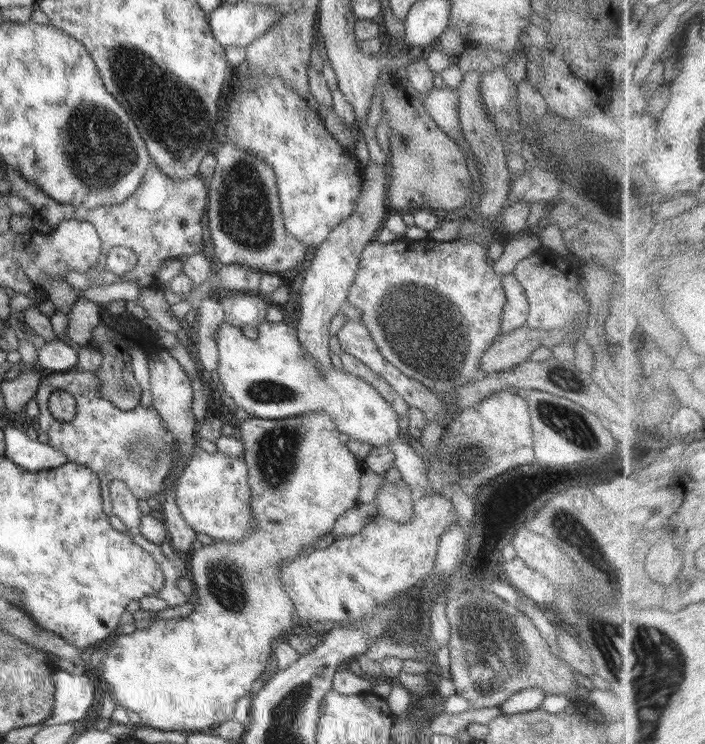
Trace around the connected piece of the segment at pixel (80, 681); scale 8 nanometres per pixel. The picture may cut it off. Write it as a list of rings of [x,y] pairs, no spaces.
[[[57,669],[52,673],[52,680],[56,688],[54,708],[52,715],[46,717],[41,724],[48,727],[66,723],[79,724],[93,702],[93,681],[82,671],[71,674]]]

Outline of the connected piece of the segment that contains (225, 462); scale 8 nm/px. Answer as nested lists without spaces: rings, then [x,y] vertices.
[[[201,448],[188,459],[181,472],[175,493],[177,508],[192,530],[208,534],[216,541],[240,542],[254,532],[251,508],[251,486],[248,485],[248,465],[244,457],[224,452],[208,453]]]

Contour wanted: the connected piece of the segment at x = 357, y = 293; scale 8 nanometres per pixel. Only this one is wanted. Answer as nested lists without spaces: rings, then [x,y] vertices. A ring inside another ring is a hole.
[[[486,228],[486,235],[478,236],[474,240],[456,238],[450,242],[438,242],[427,237],[424,240],[398,240],[391,243],[372,241],[362,251],[359,272],[352,283],[351,290],[348,292],[346,304],[362,311],[360,321],[366,325],[380,354],[405,376],[424,384],[432,393],[451,392],[463,387],[468,382],[485,378],[486,375],[478,369],[481,357],[502,330],[502,310],[504,304],[506,304],[506,295],[504,294],[504,287],[502,287],[501,275],[496,274],[492,266],[486,262],[486,256],[489,254],[488,246],[490,246],[490,242],[494,241],[492,229]]]

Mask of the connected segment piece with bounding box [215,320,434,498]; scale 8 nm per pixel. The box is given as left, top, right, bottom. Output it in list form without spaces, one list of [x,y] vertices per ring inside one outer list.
[[[223,322],[218,325],[216,343],[219,351],[218,376],[224,397],[244,409],[250,417],[267,420],[291,419],[309,412],[325,412],[335,428],[373,447],[388,447],[396,458],[396,468],[415,497],[432,496],[428,482],[427,463],[412,443],[400,439],[399,418],[392,406],[368,383],[358,376],[333,365],[323,374],[321,365],[302,347],[296,329],[286,322],[263,322],[258,337],[246,337],[240,327]]]

